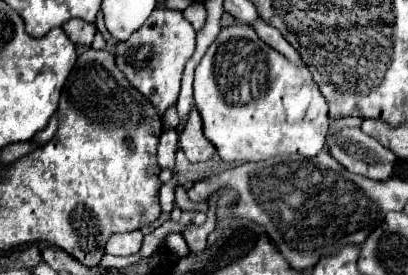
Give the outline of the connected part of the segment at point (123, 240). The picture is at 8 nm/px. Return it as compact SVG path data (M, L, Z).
M140 230L126 232L126 234L114 234L106 244L106 254L112 254L112 256L136 254L142 246L142 236L144 234Z

